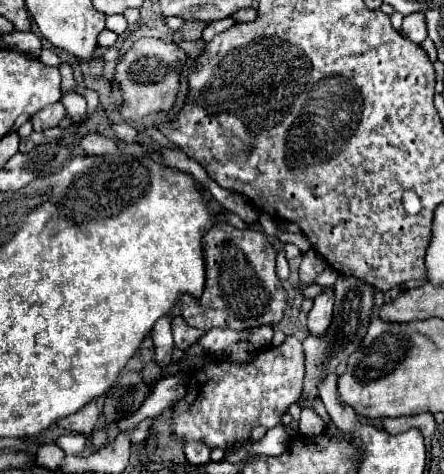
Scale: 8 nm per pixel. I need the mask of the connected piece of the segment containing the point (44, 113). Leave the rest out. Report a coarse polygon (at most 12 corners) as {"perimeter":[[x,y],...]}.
{"perimeter":[[53,103],[31,117],[33,131],[57,127],[65,117],[63,103]]}

